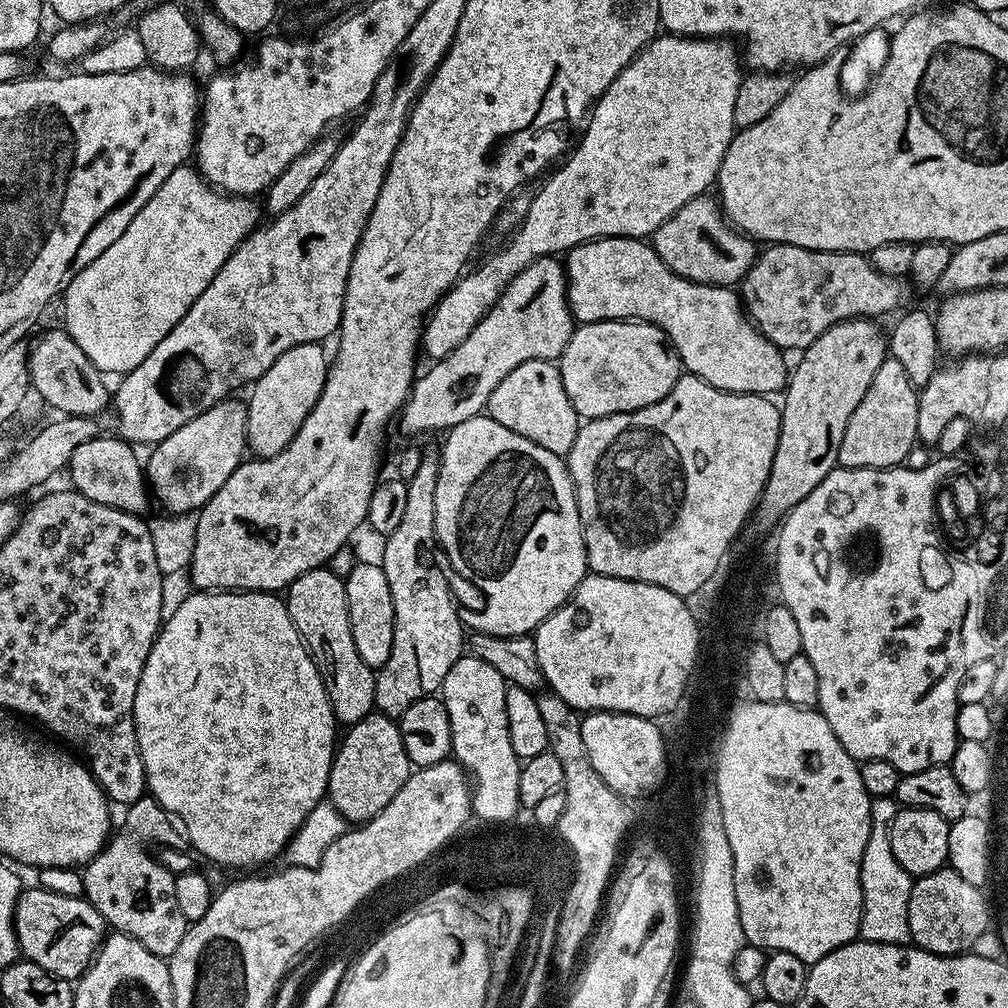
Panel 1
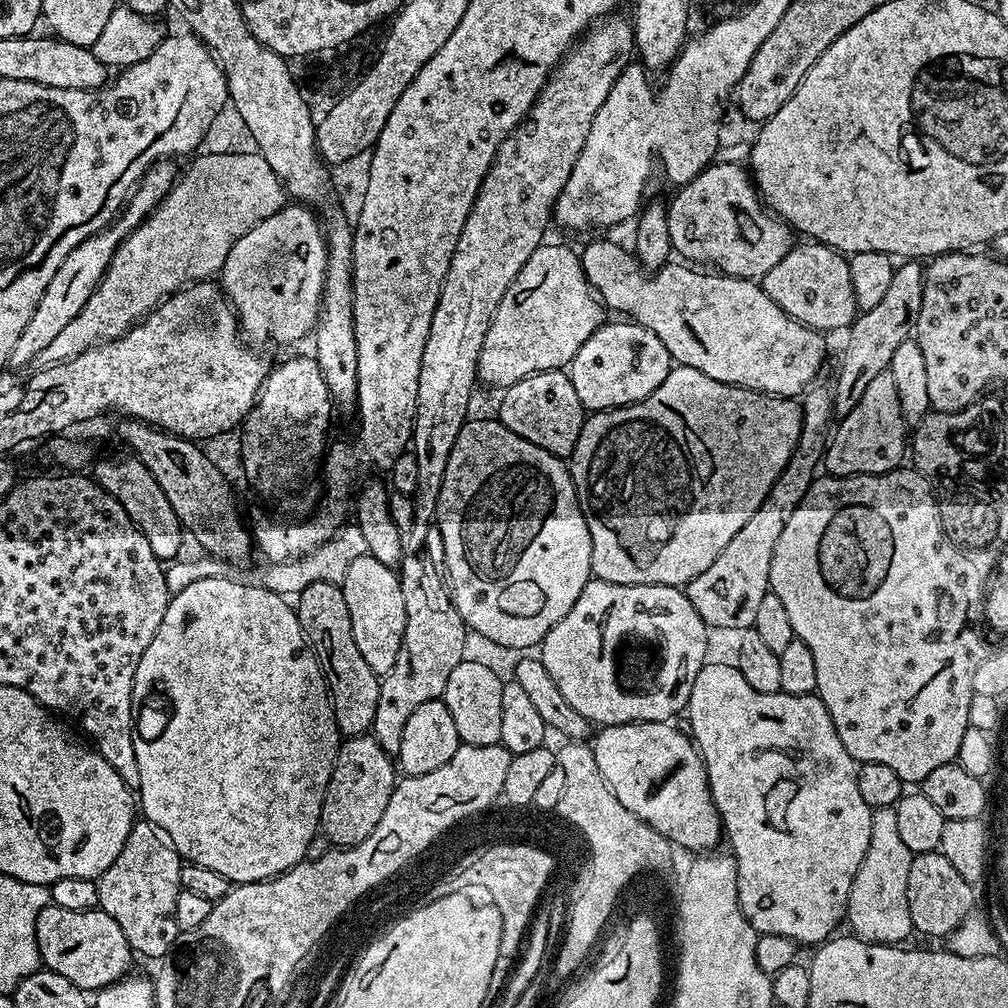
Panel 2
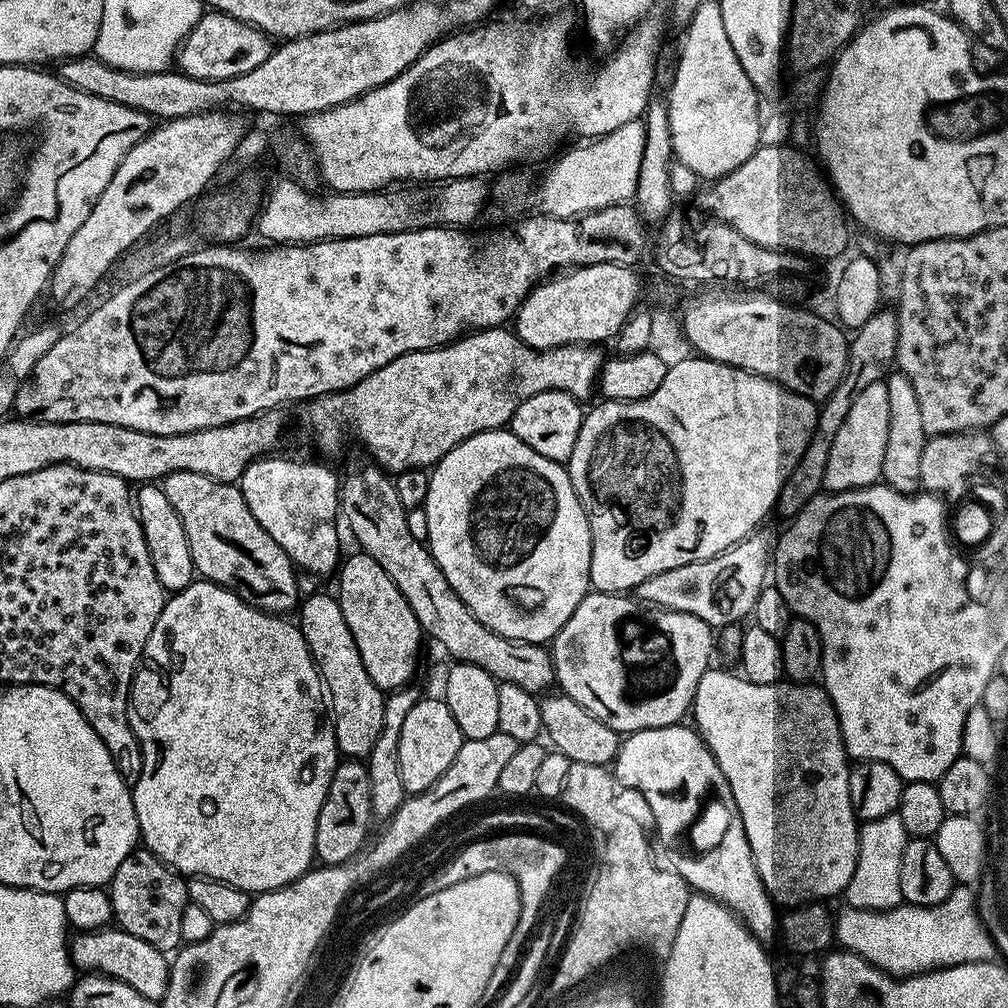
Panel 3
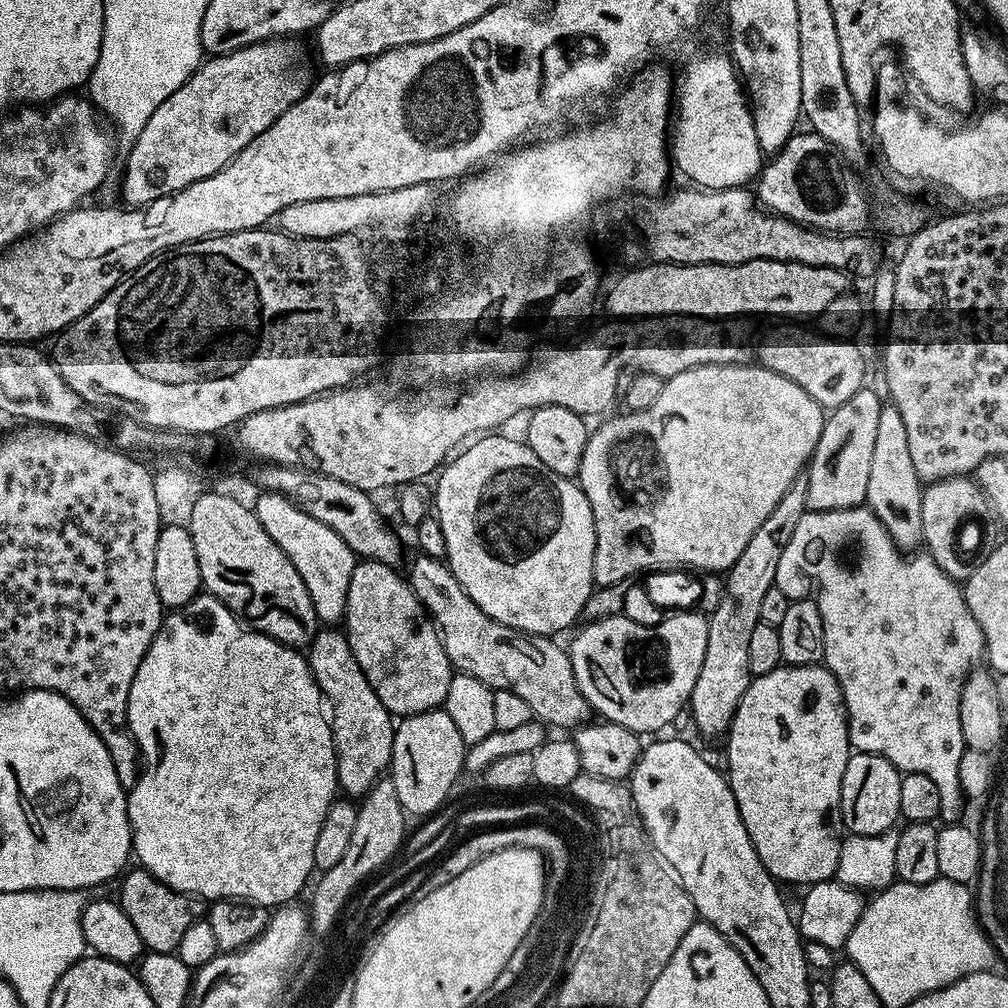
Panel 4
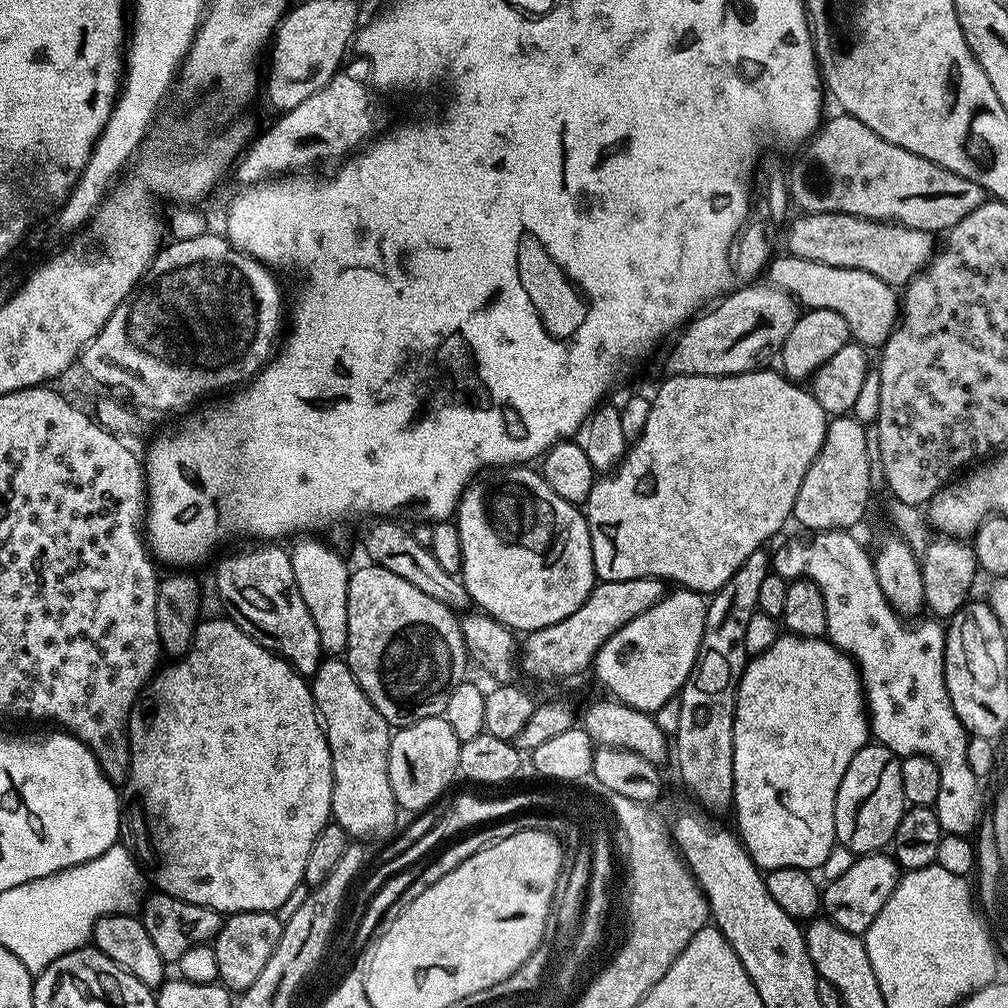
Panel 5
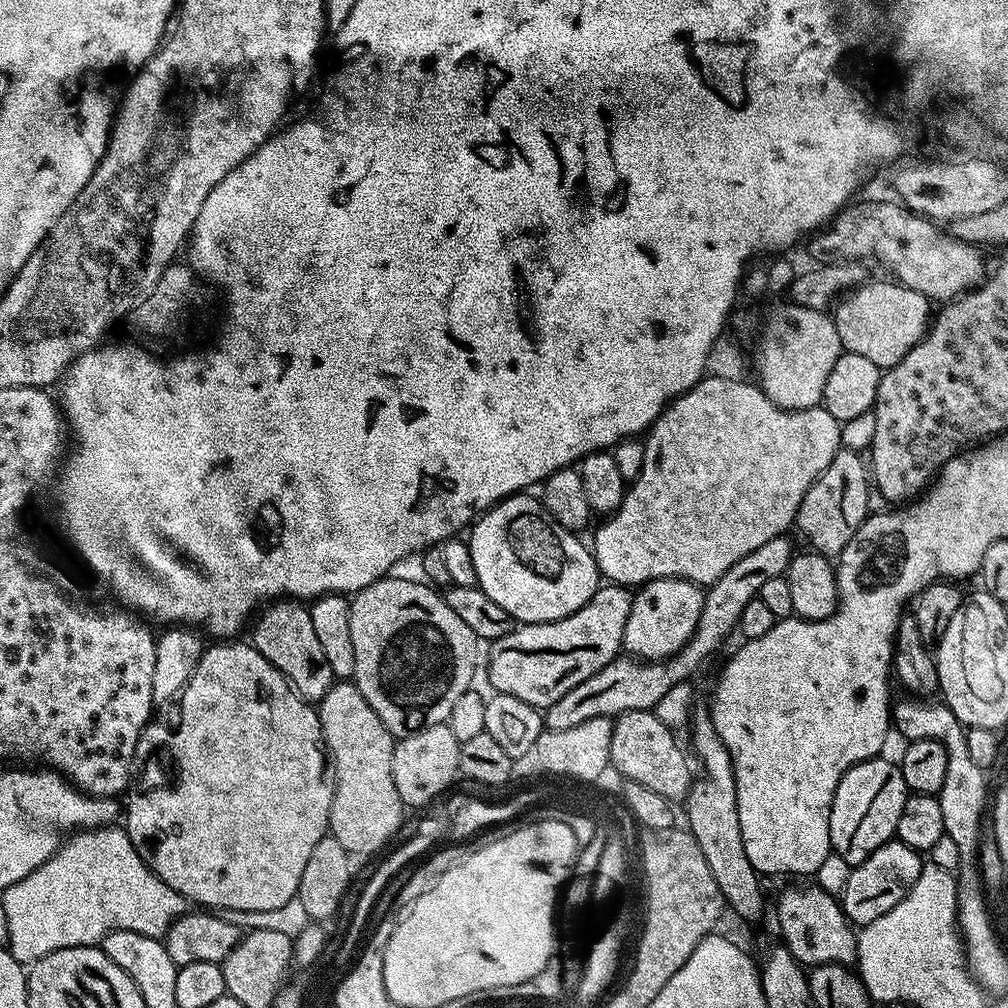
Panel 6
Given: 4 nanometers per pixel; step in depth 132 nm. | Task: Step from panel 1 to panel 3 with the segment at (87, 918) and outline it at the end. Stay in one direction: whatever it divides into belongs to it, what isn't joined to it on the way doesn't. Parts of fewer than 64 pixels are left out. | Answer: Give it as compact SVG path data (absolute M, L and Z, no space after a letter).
M109 926L94 932L79 932L71 937L68 954L72 958L72 967L84 974L96 973L109 976L112 980L126 982L142 998L163 1001L166 986L170 982L170 960L165 953L158 951L150 942L134 938L134 934L124 932L119 926Z

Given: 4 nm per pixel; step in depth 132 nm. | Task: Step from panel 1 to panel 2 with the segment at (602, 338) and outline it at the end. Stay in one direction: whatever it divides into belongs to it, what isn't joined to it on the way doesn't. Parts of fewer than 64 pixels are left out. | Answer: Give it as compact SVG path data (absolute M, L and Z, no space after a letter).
M635 322L624 323L628 324L601 324L598 330L594 330L594 334L590 334L590 338L586 338L586 342L582 342L582 350L578 350L578 354L572 359L572 385L578 393L578 402L582 402L582 406L589 413L609 412L611 408L625 408L627 404L642 402L650 394L654 394L654 390L658 390L662 382L666 382L673 370L674 361L670 350L662 346L662 338L658 338L658 334Z

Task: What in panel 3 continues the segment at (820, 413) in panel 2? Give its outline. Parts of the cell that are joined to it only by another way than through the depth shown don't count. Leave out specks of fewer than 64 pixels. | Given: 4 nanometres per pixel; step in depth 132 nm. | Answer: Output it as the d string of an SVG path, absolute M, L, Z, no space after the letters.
M765 530L752 532L744 540L739 540L734 546L722 550L722 554L714 554L714 558L706 558L698 562L690 562L686 566L674 566L674 570L662 570L662 574L654 574L654 578L646 578L634 590L635 599L641 603L655 607L674 609L676 612L694 614L713 628L739 623L751 615L758 594L765 587L770 576L770 557L774 552L774 536Z

